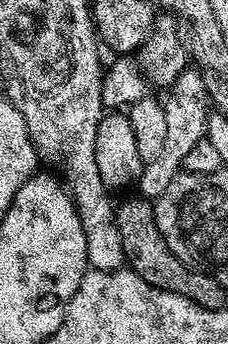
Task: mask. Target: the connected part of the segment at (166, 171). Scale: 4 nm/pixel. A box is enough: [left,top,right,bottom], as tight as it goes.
[139,67,210,199]

